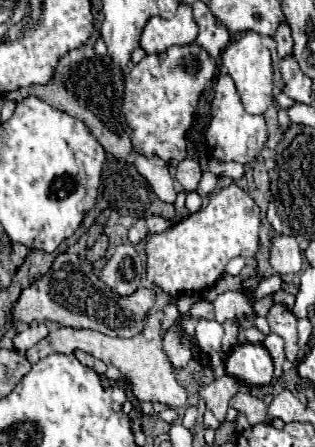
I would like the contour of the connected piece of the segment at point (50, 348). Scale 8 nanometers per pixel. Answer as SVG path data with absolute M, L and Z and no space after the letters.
M162 312L150 314L150 318L146 320L146 330L142 334L138 334L138 338L130 338L130 340L110 338L110 336L98 334L94 330L54 328L44 342L40 342L36 348L26 352L26 358L34 364L36 360L40 360L40 352L46 352L46 354L52 354L52 352L72 354L76 350L82 350L82 352L102 360L104 364L114 364L122 372L122 376L128 382L132 394L140 402L160 402L160 404L166 404L166 406L170 404L170 408L180 408L180 406L186 404L186 388L182 388L178 384L178 380L174 378L172 366L168 364L168 356L162 350L160 320L162 320Z

